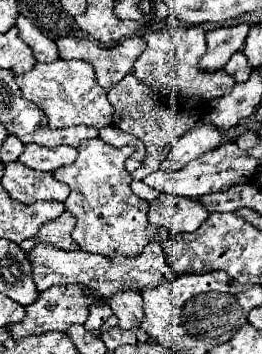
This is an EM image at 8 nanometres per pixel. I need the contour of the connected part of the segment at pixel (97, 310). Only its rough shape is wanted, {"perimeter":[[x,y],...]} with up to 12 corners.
{"perimeter":[[90,305],[84,327],[90,331],[100,329],[110,317],[108,305]]}

